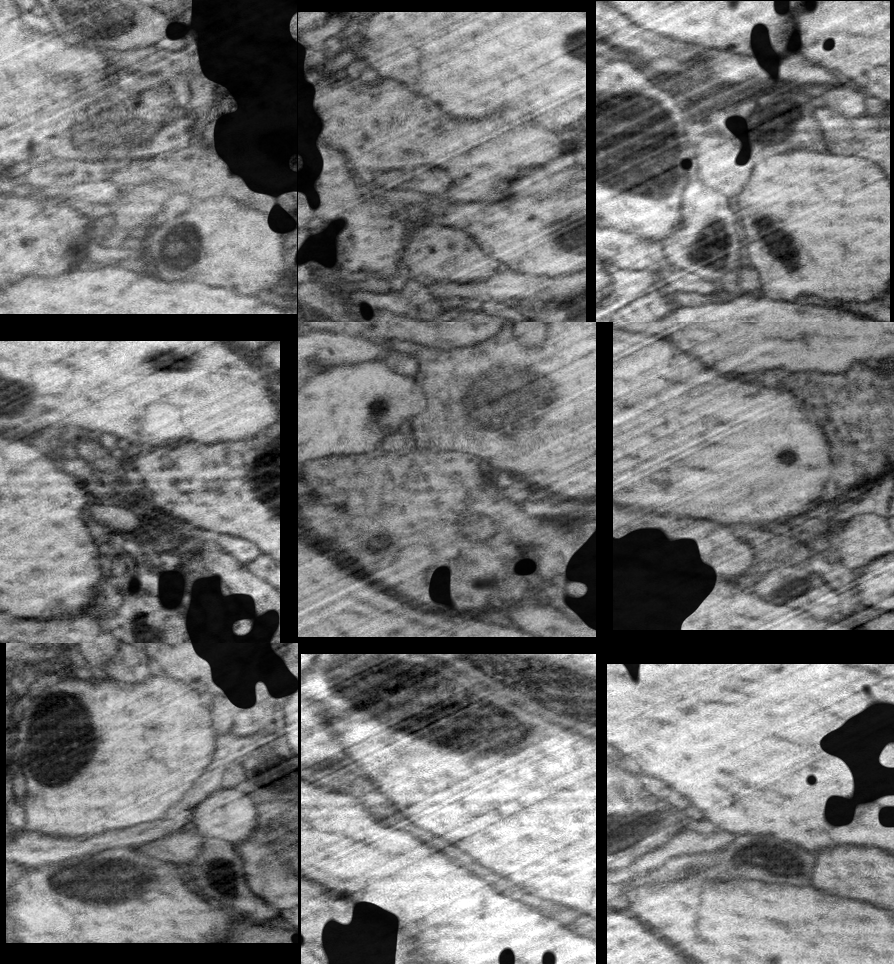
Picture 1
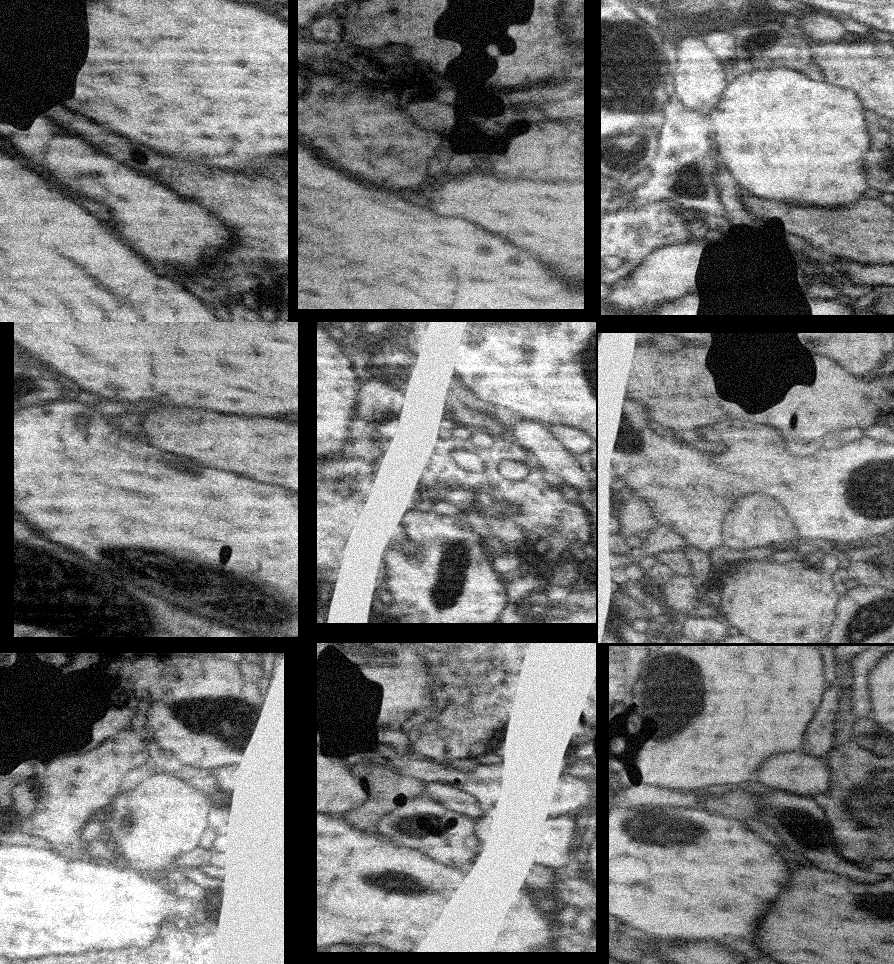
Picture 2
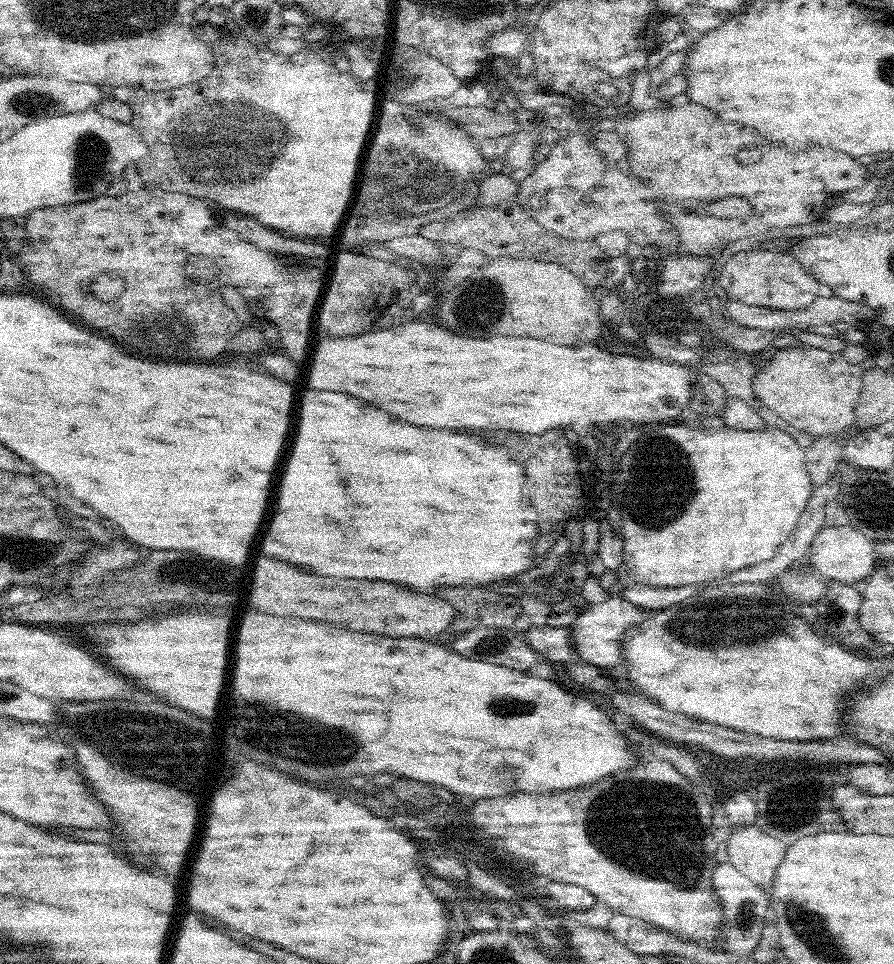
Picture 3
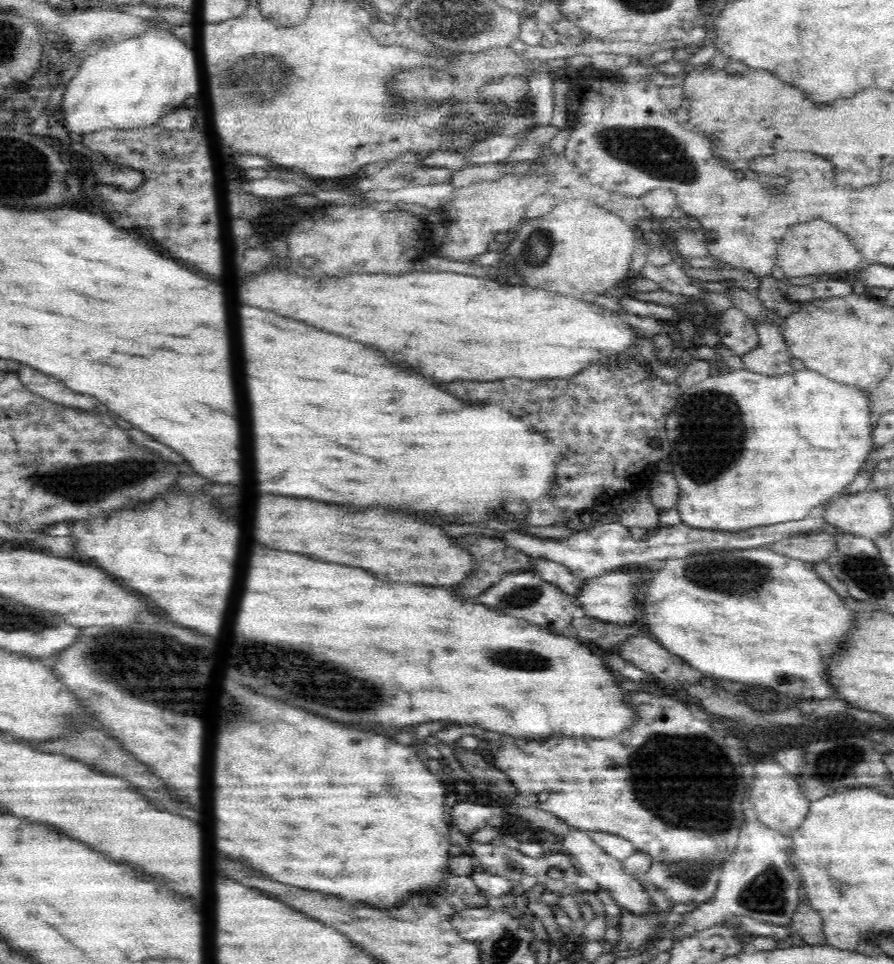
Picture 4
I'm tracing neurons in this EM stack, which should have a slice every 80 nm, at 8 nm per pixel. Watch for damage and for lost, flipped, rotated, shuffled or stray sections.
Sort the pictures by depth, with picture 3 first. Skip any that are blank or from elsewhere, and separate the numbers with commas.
3, 1, 4, 2

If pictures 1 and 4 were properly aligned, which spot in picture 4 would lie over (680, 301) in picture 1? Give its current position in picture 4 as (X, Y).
(740, 945)

